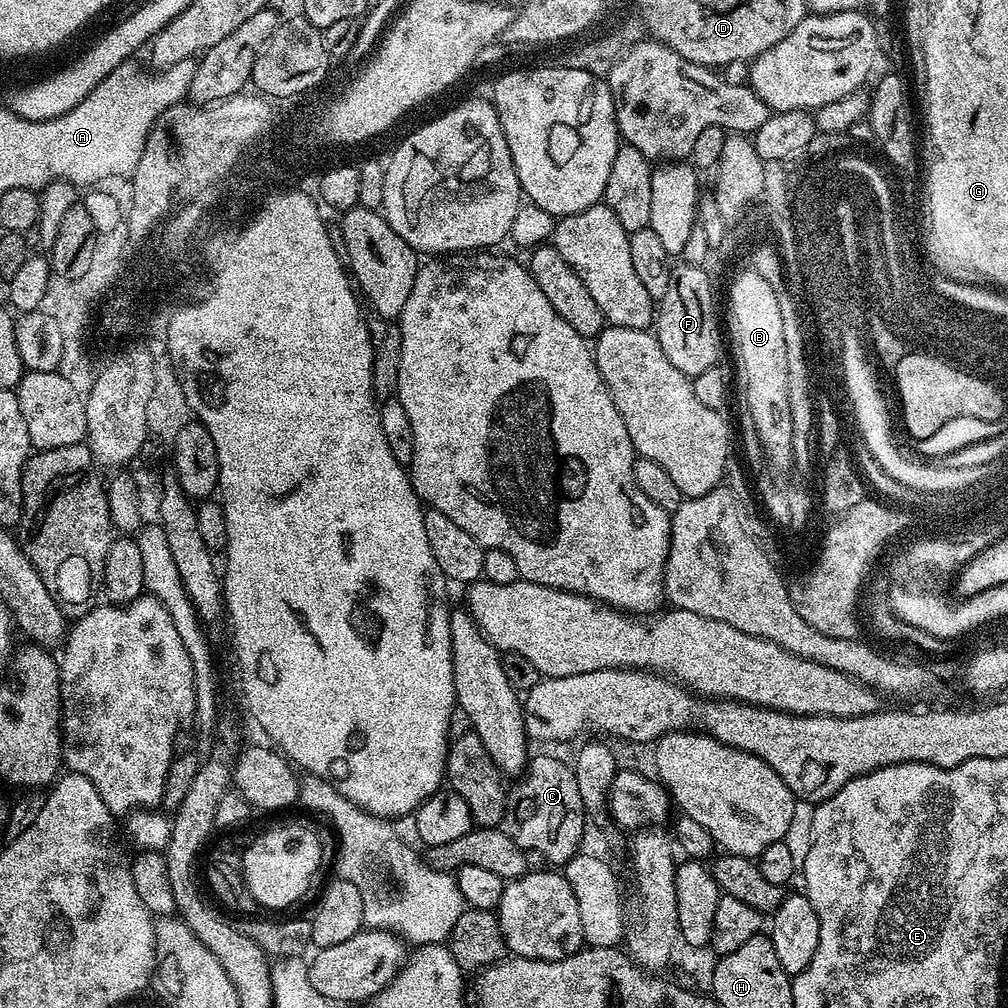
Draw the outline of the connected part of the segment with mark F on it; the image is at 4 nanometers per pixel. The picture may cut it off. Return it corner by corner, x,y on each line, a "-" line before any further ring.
677,263
672,270
670,290
658,301
658,311
654,316
654,335
657,342
666,353
666,358
682,370
682,374
689,378
702,374
702,370
717,367
720,356
720,336
722,340
722,324
716,321
716,304
712,301
712,284
708,281
705,269
698,264

